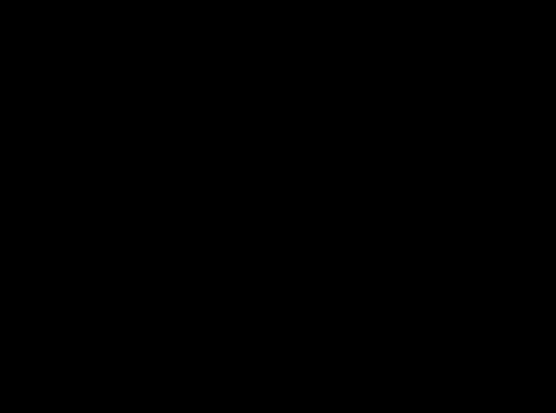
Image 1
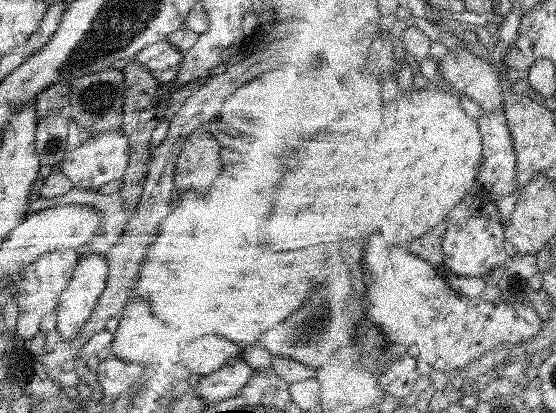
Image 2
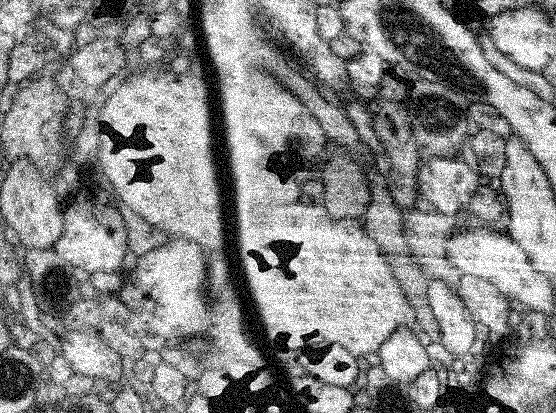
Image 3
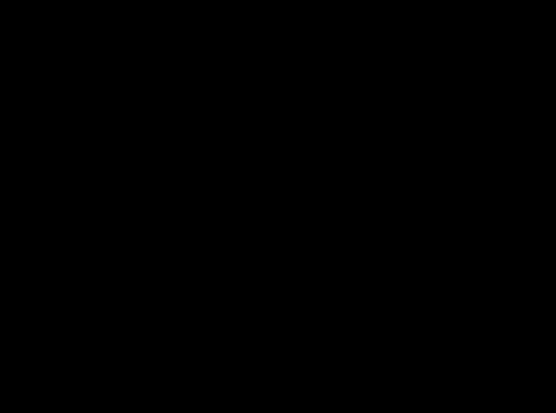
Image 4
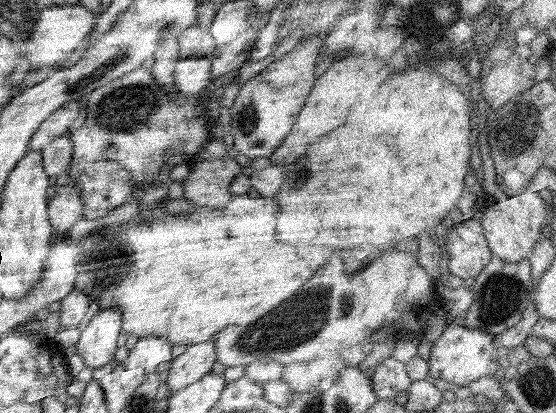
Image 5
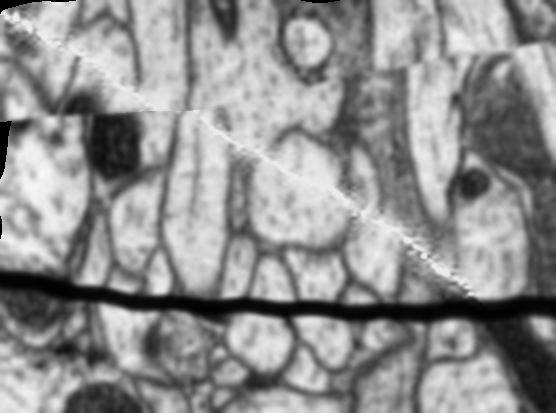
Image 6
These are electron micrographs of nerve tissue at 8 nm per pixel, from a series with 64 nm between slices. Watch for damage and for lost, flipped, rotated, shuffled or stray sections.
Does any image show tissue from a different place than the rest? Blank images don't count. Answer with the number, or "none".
6

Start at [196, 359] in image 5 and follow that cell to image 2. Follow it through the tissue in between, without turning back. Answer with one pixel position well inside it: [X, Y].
[208, 352]

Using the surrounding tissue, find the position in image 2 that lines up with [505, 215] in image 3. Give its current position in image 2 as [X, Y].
[36, 198]

